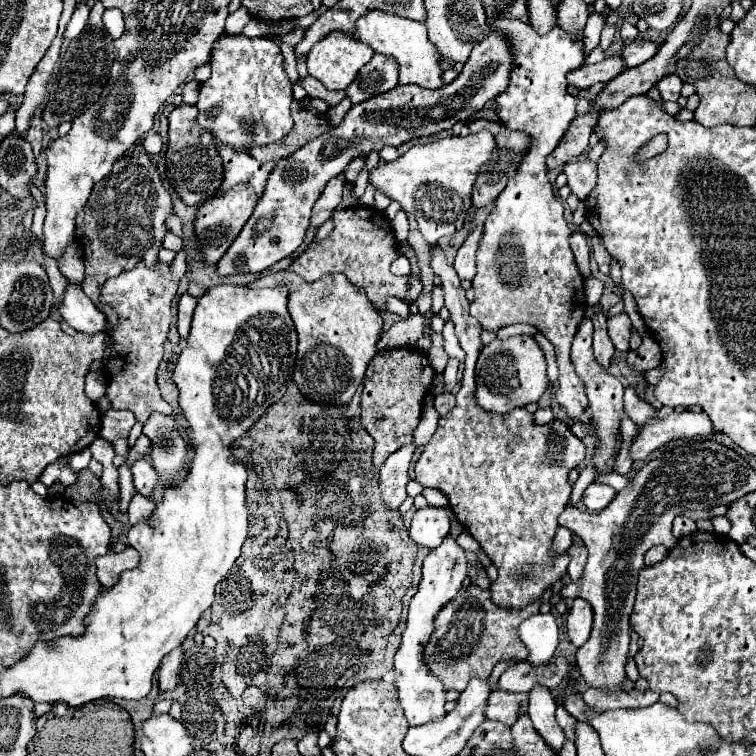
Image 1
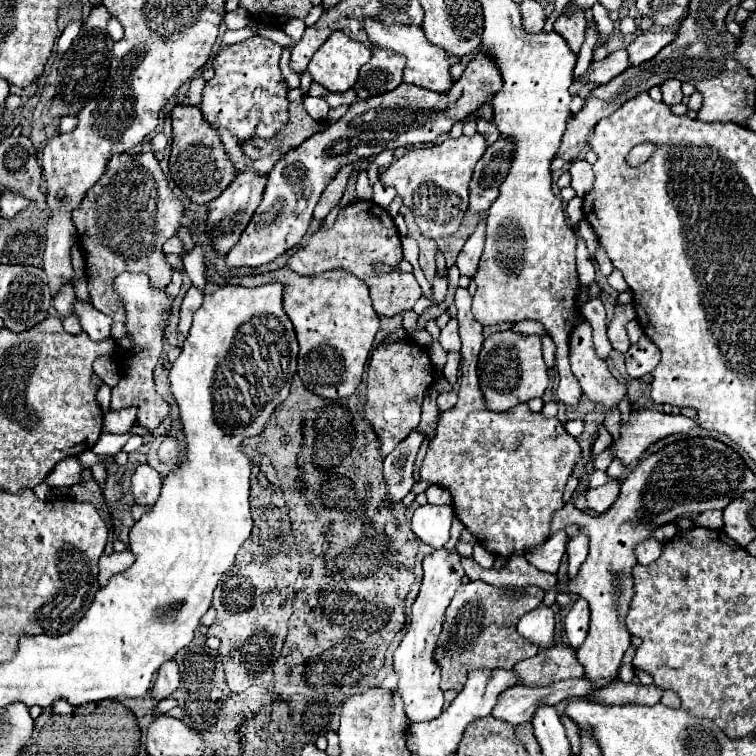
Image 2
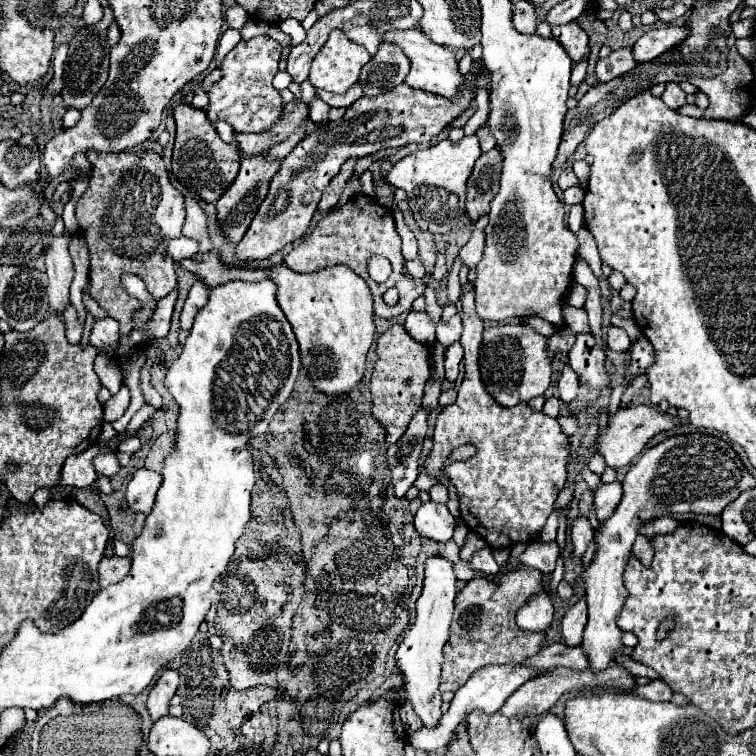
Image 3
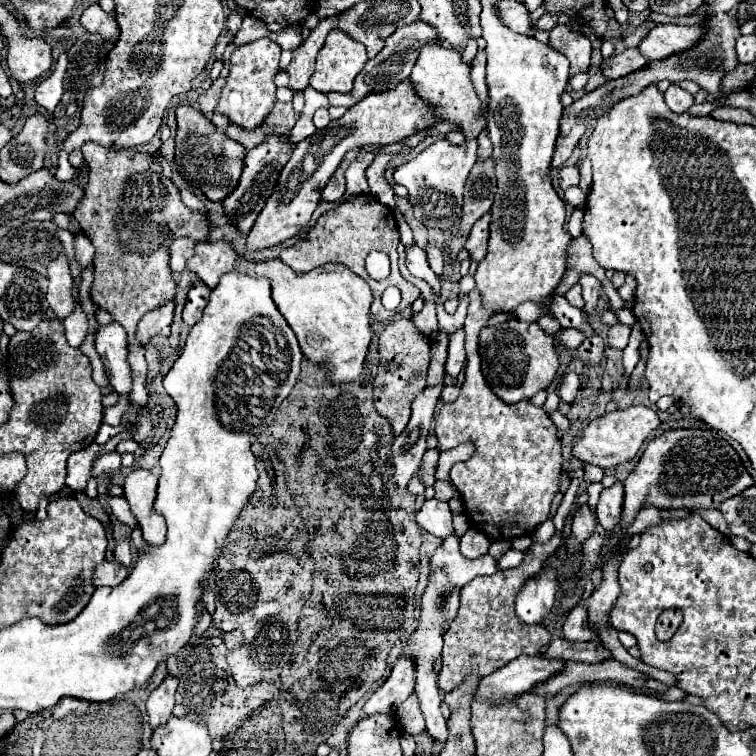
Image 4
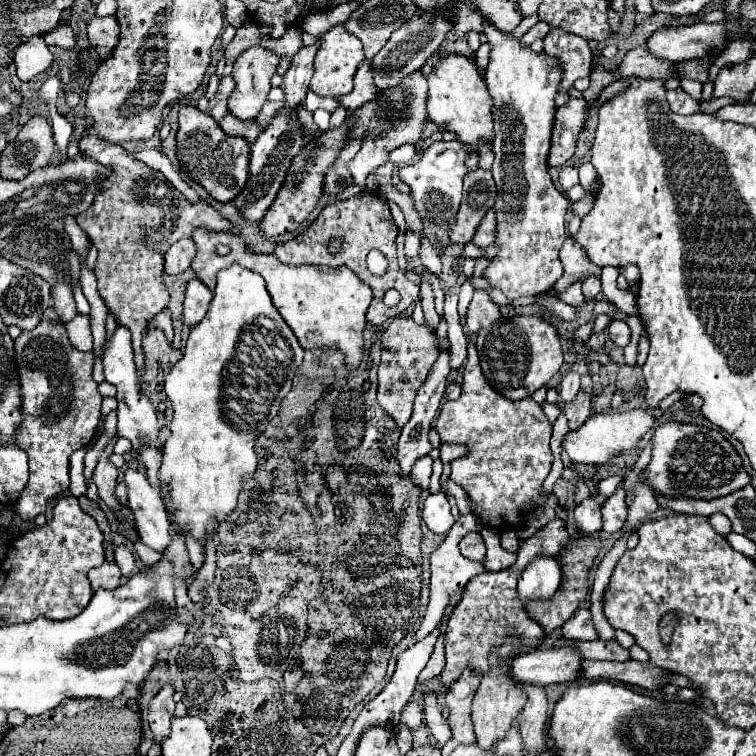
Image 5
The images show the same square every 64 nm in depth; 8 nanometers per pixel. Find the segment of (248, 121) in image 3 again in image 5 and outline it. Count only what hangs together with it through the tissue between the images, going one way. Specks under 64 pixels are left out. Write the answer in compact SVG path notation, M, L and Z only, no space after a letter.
M260 44L248 48L246 52L242 52L236 62L234 62L234 72L232 78L236 82L234 92L228 96L228 112L232 116L236 116L238 120L256 120L256 116L260 114L260 108L268 102L268 92L272 88L270 80L276 74L278 68L278 54L270 48L264 48Z

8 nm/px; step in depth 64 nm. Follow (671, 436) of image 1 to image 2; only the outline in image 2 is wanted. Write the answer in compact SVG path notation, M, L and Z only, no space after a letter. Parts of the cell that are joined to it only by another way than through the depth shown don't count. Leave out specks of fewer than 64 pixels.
M648 408L630 412L628 424L622 426L622 438L616 442L614 458L620 458L624 464L638 462L642 452L658 440L670 434L690 434L690 430L702 430L702 426L682 414L664 414Z

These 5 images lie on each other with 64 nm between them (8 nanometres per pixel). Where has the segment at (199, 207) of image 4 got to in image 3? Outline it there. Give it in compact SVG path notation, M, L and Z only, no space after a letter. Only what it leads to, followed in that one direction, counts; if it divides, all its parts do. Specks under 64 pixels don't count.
M186 200L186 222L184 222L184 236L196 240L200 244L200 252L210 250L210 240L206 234L206 214L202 212L200 204L196 200Z

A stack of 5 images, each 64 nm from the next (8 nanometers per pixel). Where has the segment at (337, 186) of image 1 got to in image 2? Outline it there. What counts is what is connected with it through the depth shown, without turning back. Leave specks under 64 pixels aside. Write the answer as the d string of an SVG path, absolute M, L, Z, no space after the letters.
M352 164L344 166L344 168L334 176L334 180L326 186L326 190L322 192L322 196L320 196L320 200L318 200L318 206L314 208L314 218L316 218L316 220L324 220L324 218L328 216L328 212L340 202L350 174L352 174Z

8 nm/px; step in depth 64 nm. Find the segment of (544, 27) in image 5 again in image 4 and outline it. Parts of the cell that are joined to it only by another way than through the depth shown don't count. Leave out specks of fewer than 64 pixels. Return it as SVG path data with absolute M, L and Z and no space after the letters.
M546 12L544 16L540 16L540 20L534 24L534 30L540 28L540 30L552 30L556 24L558 24L558 18L556 12Z

